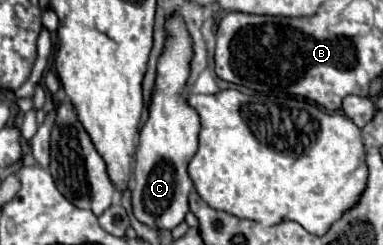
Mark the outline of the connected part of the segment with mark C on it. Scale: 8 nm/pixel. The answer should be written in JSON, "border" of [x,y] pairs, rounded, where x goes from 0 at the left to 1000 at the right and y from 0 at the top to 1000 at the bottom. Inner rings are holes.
{"border":[[[473,69],[436,86],[436,176],[410,265],[410,355],[389,437],[389,486],[363,543],[363,608],[347,690],[347,878],[394,935],[457,935],[493,861],[493,780],[504,739],[488,714],[488,665],[514,624],[520,469],[483,412],[483,339],[493,314],[499,159]]]}

